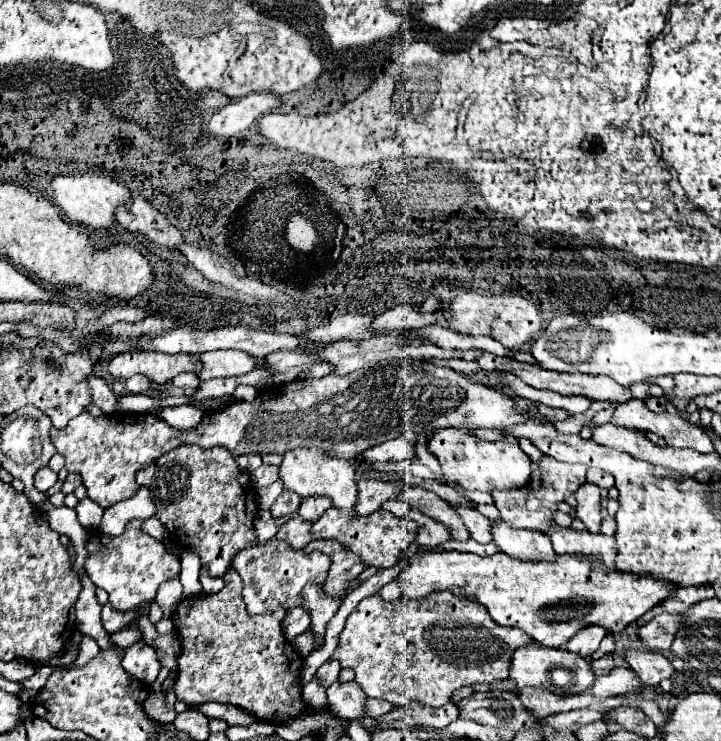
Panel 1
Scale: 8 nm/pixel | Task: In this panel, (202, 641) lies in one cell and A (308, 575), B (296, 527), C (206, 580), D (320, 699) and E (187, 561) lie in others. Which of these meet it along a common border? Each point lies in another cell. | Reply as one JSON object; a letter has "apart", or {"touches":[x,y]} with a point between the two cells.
{"A":{"touches":[244,599]},"B":"apart","C":{"touches":[215,592]},"D":{"touches":[303,699]},"E":{"touches":[192,595]}}

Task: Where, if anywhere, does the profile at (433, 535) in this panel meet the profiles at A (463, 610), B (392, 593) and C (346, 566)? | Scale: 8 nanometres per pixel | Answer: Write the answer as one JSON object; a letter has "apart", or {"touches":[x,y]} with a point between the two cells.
{"A":"apart","B":"apart","C":"apart"}

